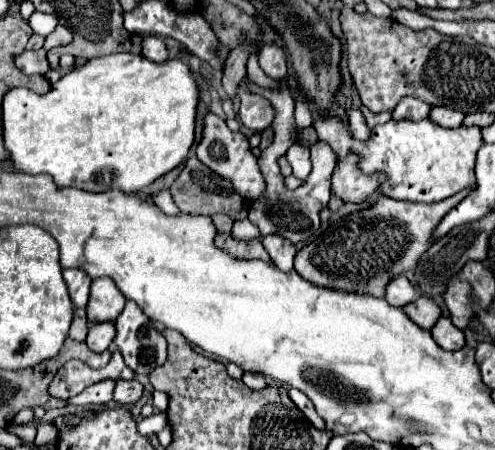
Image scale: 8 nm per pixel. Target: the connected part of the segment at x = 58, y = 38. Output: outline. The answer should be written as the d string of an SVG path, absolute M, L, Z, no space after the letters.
M58 25L48 37L46 37L46 43L44 43L44 49L50 51L52 47L58 47L58 45L68 45L72 41L72 33L64 27L64 25Z

